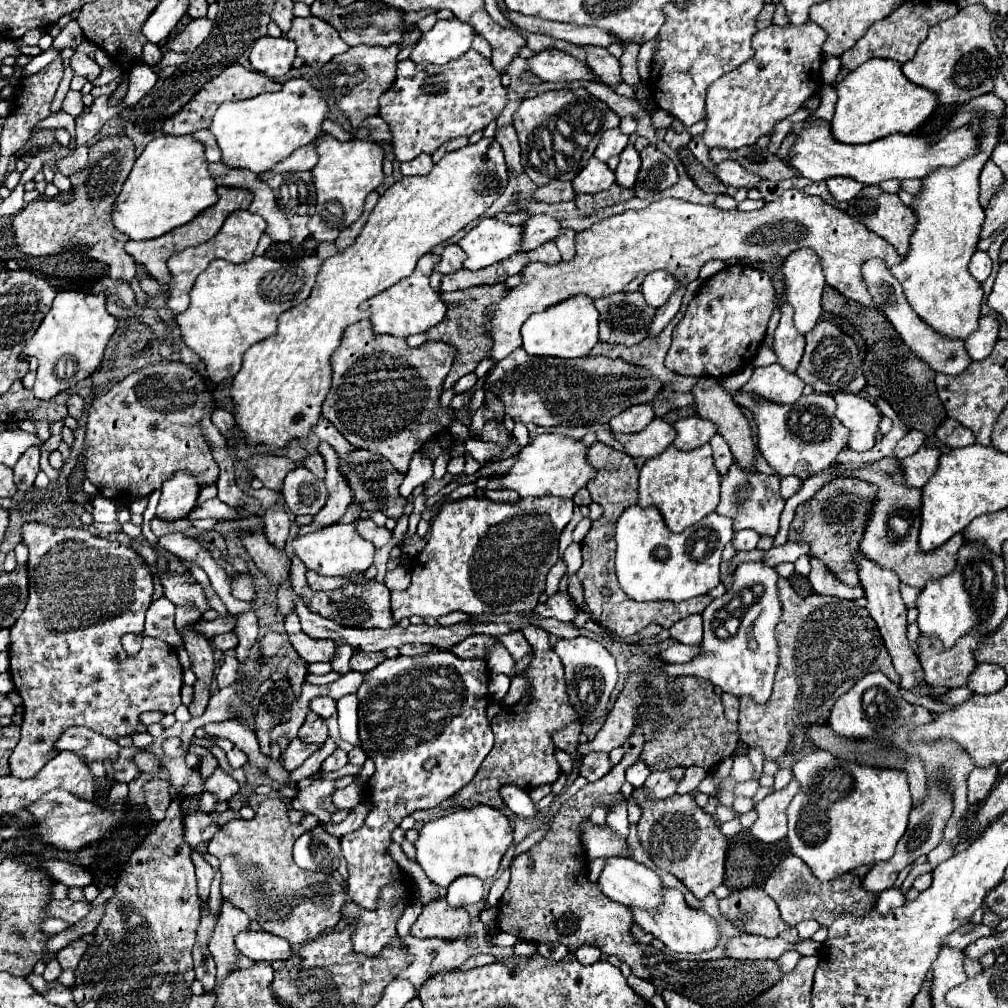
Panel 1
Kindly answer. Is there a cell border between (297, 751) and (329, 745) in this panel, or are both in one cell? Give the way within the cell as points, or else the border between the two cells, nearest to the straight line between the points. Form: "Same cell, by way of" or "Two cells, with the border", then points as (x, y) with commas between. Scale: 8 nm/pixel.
Two cells, with the border (289, 773), (292, 772), (292, 770), (296, 770), (298, 766), (301, 766), (314, 752), (316, 752), (316, 750), (320, 750), (320, 746)

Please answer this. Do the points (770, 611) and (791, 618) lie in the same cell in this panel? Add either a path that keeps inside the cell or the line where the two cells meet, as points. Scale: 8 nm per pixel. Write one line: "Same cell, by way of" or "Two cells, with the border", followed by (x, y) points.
Two cells, with the border (771, 695), (776, 668), (779, 662), (779, 648), (775, 637), (775, 629), (782, 615), (781, 602), (777, 593), (779, 577)

